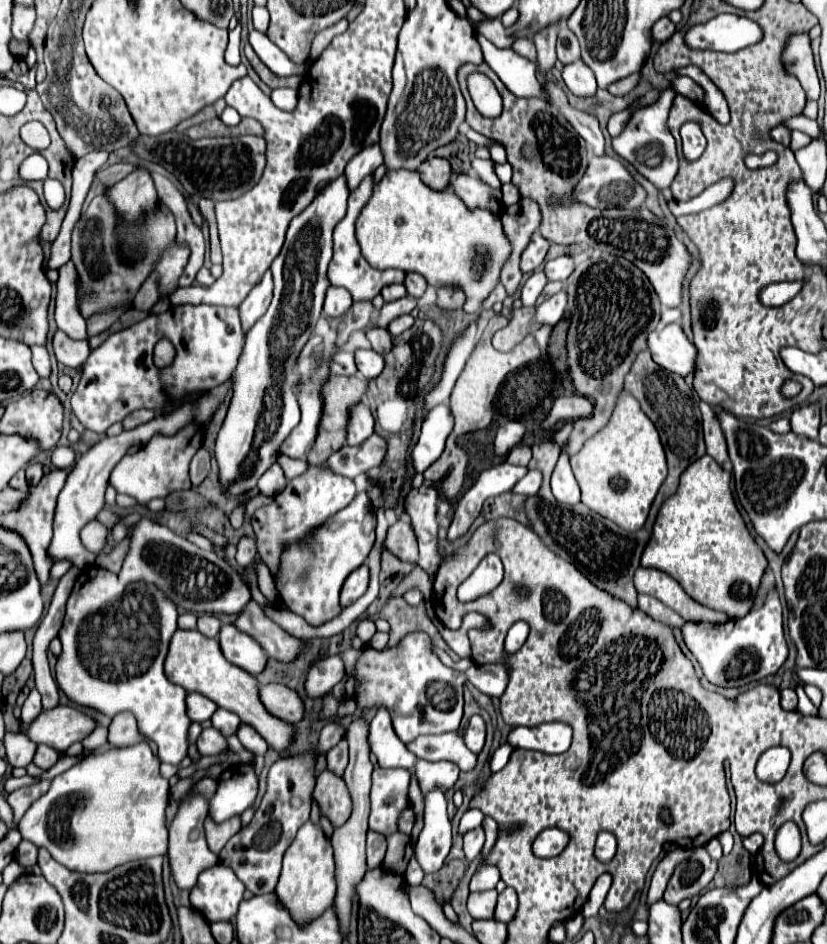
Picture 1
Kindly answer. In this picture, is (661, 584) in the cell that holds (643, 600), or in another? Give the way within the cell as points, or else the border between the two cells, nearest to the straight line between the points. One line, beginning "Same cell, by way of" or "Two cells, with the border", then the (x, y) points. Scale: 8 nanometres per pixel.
Two cells, with the border (637, 594), (650, 595), (650, 597), (659, 599), (666, 607), (673, 609), (687, 622)

